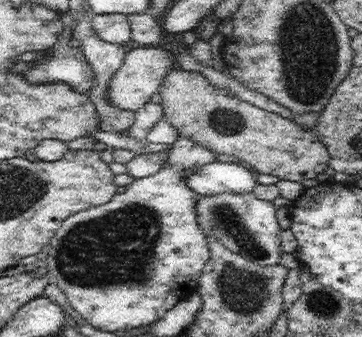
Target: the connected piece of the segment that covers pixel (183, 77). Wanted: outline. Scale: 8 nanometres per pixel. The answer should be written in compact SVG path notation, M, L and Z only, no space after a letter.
M179 68L167 71L159 94L162 97L161 106L164 116L170 125L175 127L177 133L189 137L199 145L206 146L217 155L234 155L239 161L246 161L248 165L252 165L259 173L269 173L279 179L297 182L306 179L315 182L316 177L329 167L330 154L313 130L304 130L300 124L296 124L289 118L237 99L230 91L214 85L200 72Z

